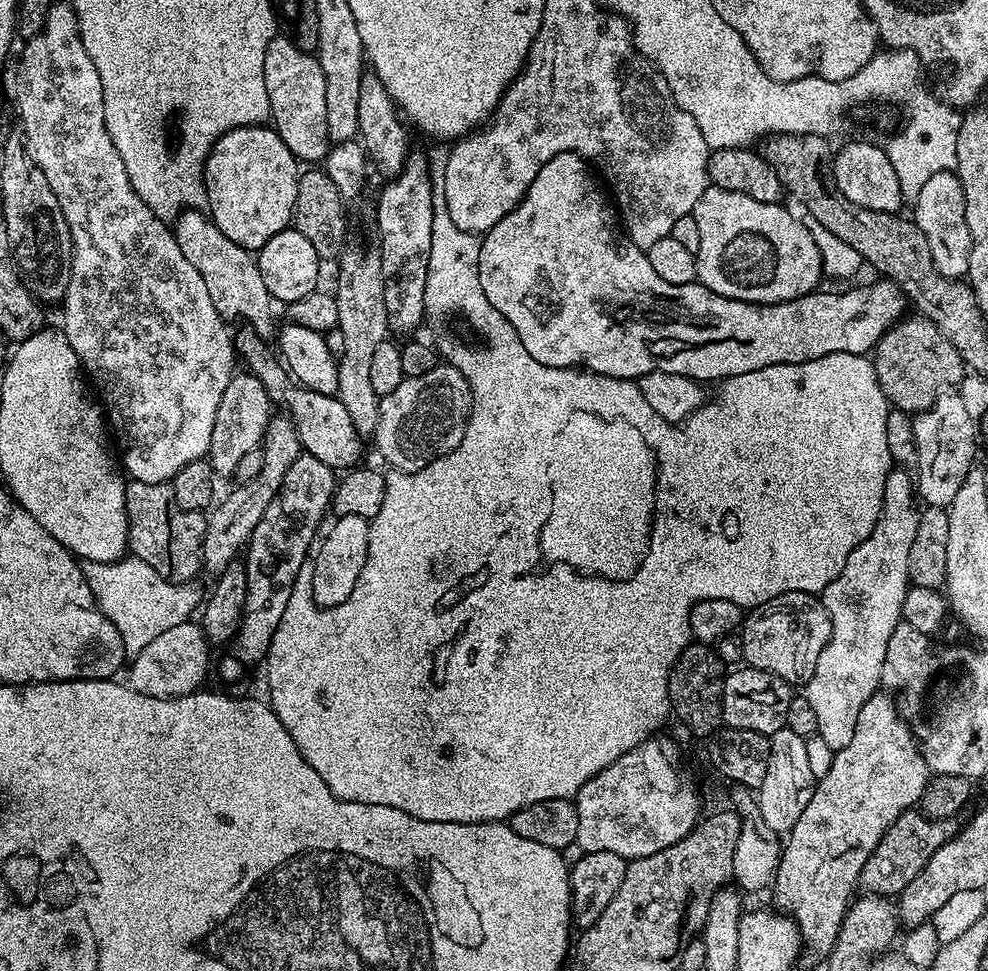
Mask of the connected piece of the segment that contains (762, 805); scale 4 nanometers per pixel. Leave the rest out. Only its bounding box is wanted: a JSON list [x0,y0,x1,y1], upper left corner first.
[758,728,817,834]

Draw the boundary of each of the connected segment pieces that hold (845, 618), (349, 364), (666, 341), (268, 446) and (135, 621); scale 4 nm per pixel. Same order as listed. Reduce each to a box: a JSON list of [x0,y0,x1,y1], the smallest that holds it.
[[806,466,920,750],[334,251,389,438],[476,152,906,382],[200,414,302,574],[82,558,191,657]]

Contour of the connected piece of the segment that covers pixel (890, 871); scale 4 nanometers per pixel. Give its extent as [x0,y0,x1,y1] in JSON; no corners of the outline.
[862,810,954,894]

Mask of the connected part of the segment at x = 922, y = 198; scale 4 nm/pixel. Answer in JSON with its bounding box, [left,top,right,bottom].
[914,171,972,278]

